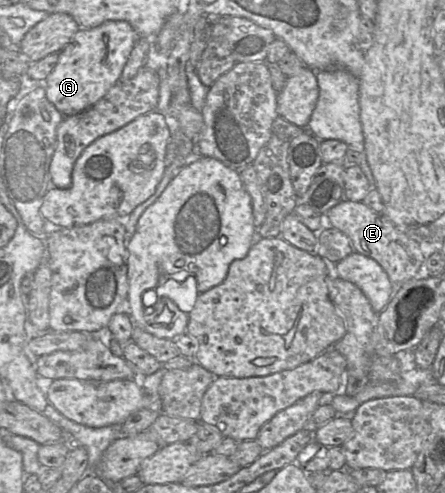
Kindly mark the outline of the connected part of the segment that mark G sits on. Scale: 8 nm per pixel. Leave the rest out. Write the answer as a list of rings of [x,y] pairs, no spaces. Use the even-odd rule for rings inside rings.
[[[107,21],[95,28],[80,28],[59,52],[57,65],[46,78],[46,97],[64,116],[81,113],[114,86],[122,74],[138,35],[127,21]]]

